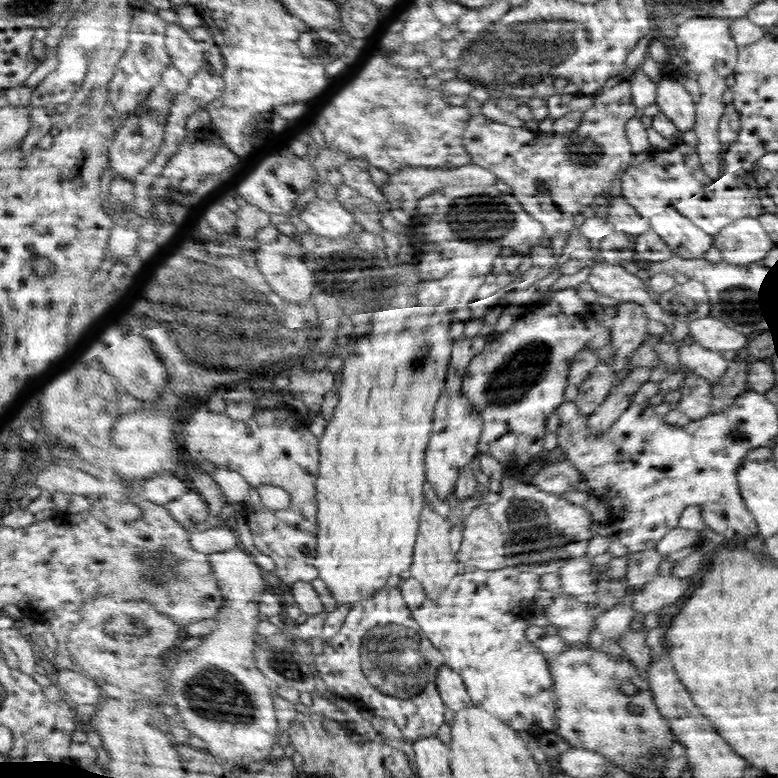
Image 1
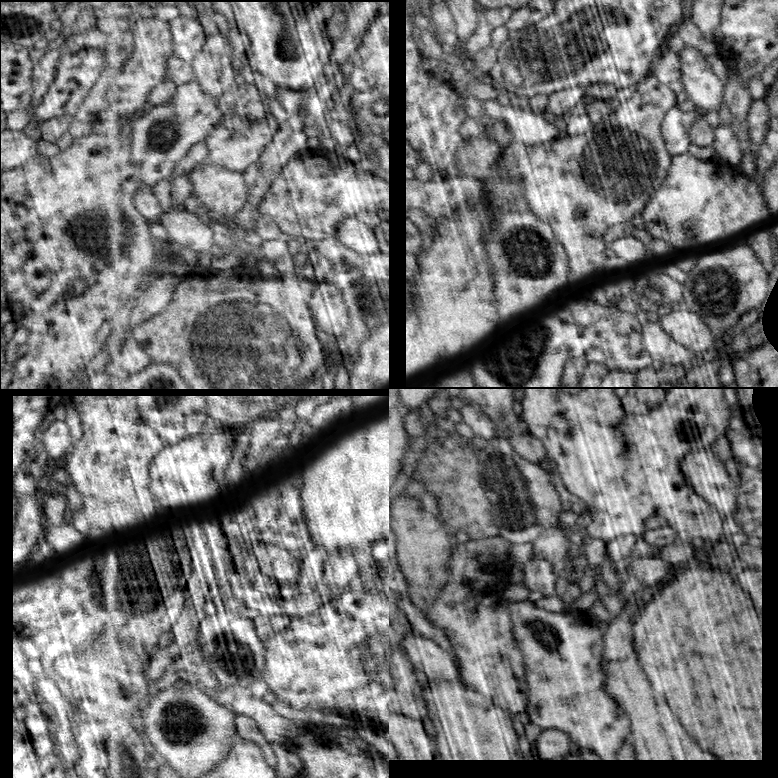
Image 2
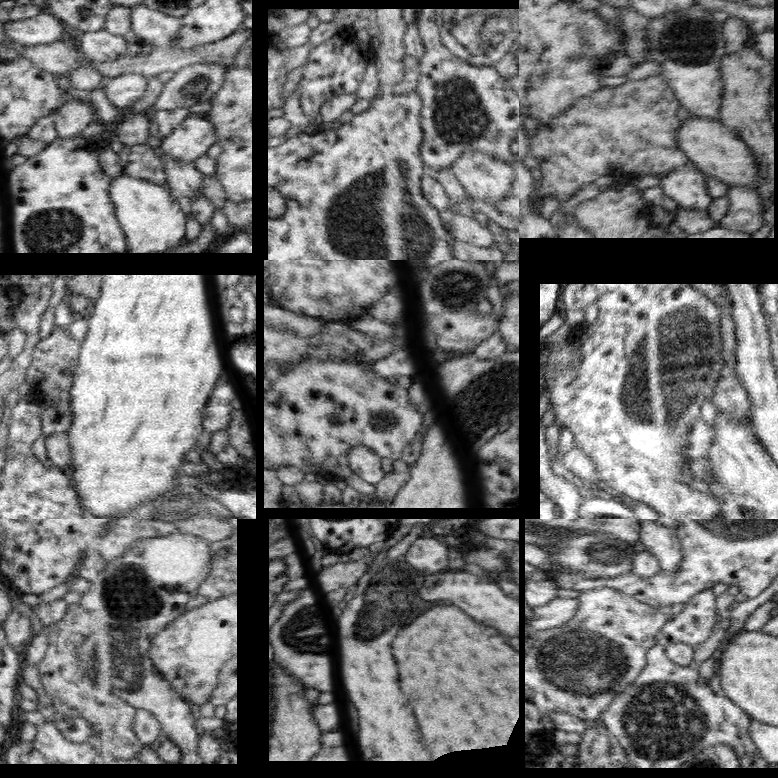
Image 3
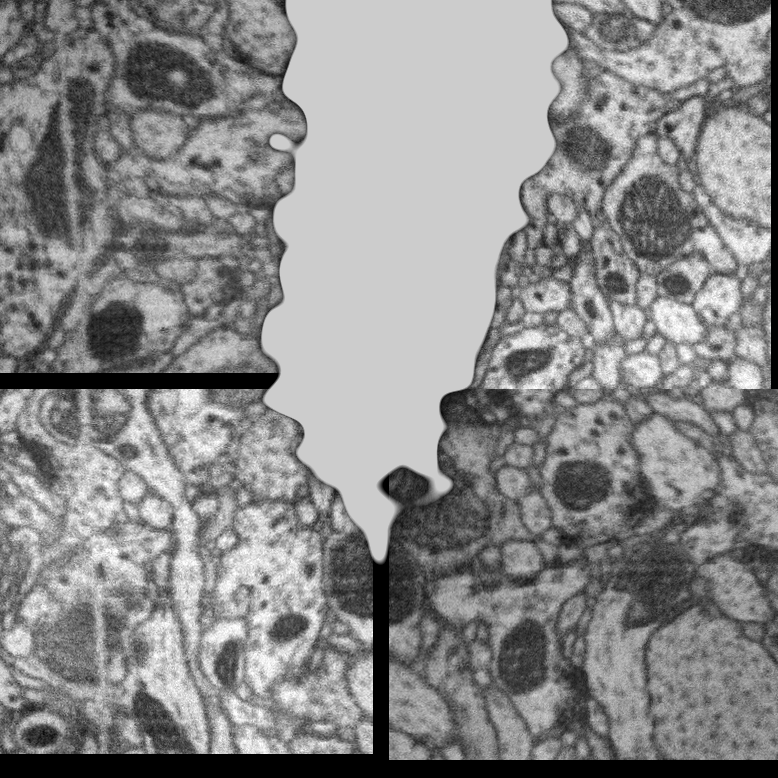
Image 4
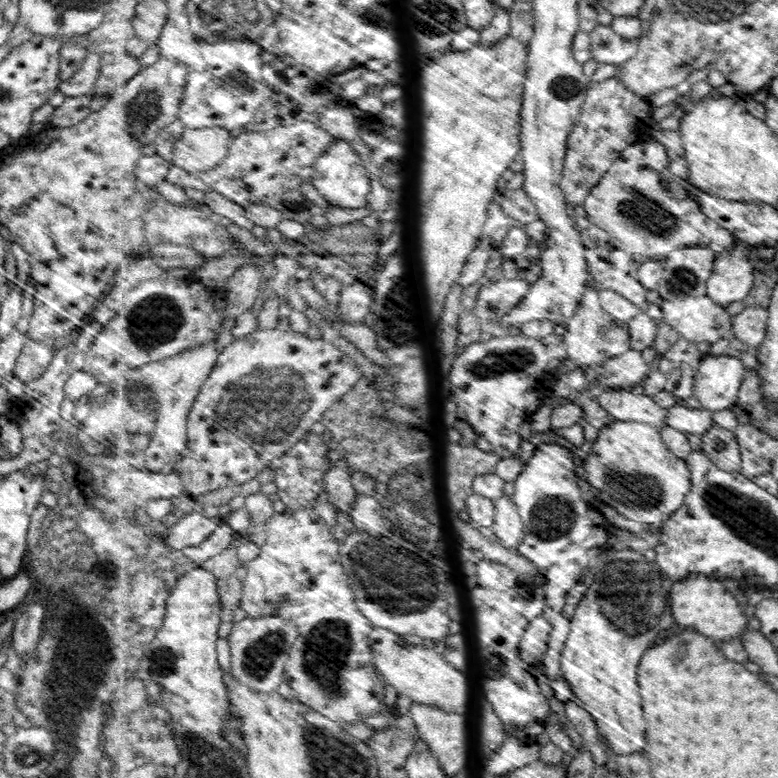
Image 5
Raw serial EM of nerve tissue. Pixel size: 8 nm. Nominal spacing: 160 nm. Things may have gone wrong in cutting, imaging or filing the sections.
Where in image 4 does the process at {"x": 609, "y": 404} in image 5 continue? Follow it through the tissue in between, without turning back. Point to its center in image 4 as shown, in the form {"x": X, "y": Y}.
{"x": 665, "y": 406}

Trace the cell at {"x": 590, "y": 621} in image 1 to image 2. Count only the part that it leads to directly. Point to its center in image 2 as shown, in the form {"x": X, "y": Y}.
{"x": 539, "y": 576}

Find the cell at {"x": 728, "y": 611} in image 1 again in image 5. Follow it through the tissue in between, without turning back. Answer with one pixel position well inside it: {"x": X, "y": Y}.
{"x": 737, "y": 752}

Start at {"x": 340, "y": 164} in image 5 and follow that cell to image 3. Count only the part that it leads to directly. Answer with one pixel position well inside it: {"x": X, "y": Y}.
{"x": 367, "y": 465}

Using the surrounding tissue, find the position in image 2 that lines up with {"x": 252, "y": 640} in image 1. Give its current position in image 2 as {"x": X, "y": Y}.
{"x": 221, "y": 636}

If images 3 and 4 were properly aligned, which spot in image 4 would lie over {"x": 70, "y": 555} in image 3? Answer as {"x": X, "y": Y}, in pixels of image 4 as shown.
{"x": 61, "y": 310}

